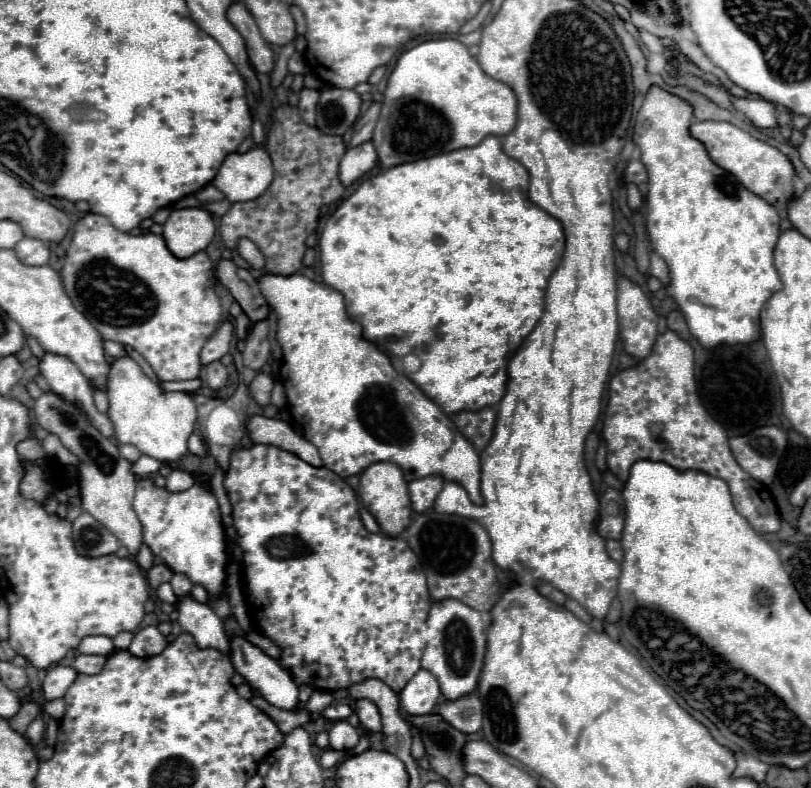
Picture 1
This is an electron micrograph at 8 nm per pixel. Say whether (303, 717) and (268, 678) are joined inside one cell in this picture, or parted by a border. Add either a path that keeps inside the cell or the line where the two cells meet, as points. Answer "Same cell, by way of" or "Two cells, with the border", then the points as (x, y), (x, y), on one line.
Two cells, with the border (256, 694), (261, 695), (267, 702), (269, 702), (269, 704), (271, 704), (271, 706), (279, 708), (279, 710), (297, 711), (298, 709), (300, 709)

